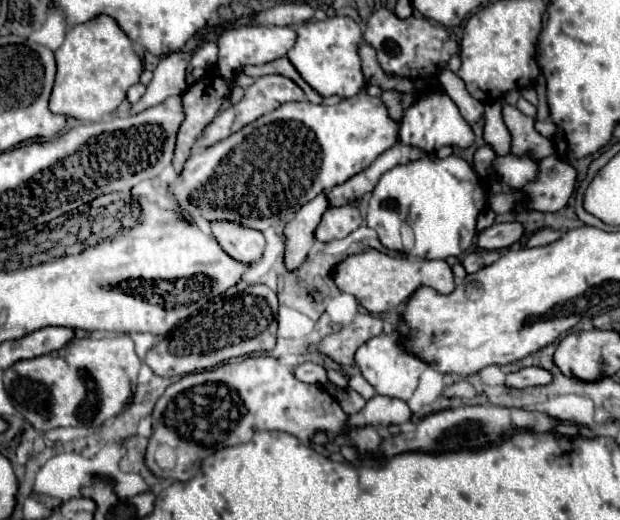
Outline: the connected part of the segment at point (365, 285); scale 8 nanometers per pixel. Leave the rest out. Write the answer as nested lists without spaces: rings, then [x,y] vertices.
[[[369,249],[357,255],[349,255],[341,263],[333,267],[333,283],[339,291],[353,295],[359,305],[363,305],[369,313],[377,315],[391,307],[403,305],[409,295],[421,287],[433,287],[439,293],[451,293],[455,289],[451,267],[445,261],[431,261],[431,259],[409,259],[409,257],[391,257],[377,249]]]

